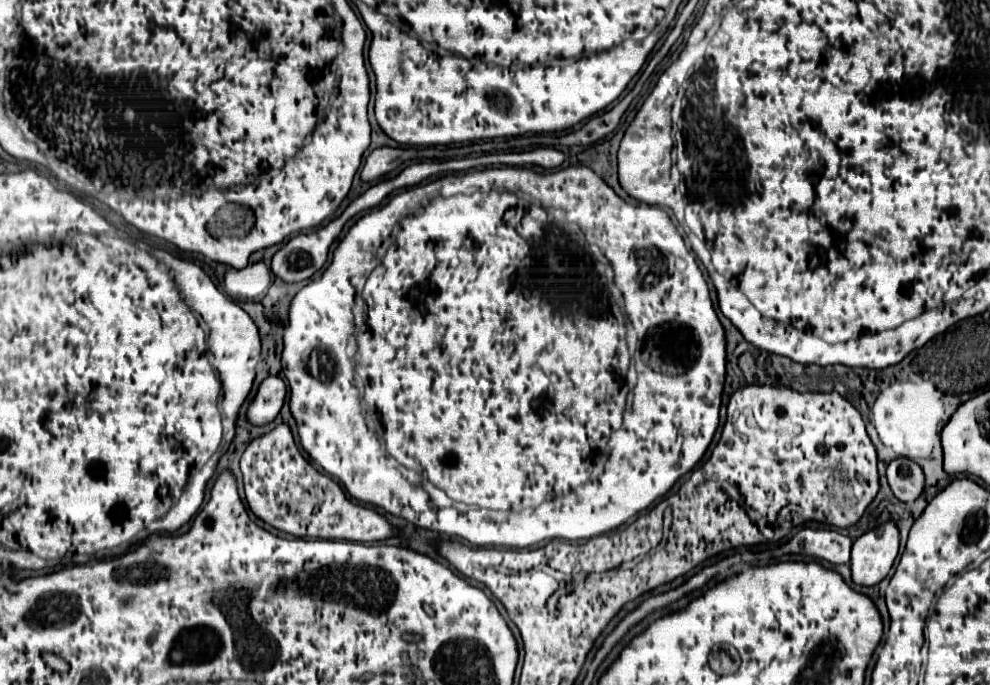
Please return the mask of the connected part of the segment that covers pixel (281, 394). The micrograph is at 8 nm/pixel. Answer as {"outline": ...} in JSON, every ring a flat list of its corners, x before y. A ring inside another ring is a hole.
{"outline":[[268,376,260,384,256,398,248,406,248,420,254,426,272,422,278,416,278,412,280,412,280,408,284,404,284,398,286,398,284,380,280,376]]}

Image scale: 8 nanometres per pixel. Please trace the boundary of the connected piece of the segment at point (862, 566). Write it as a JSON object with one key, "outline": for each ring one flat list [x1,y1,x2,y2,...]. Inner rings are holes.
{"outline":[[894,522,862,534,852,546,852,582,860,586,880,584,896,560,898,540,900,536]]}

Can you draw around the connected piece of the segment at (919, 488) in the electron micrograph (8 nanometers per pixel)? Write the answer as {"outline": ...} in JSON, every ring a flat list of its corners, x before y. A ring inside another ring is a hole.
{"outline":[[896,458,888,464,888,484,900,502,916,502,924,492,924,472,922,468,908,460]]}

